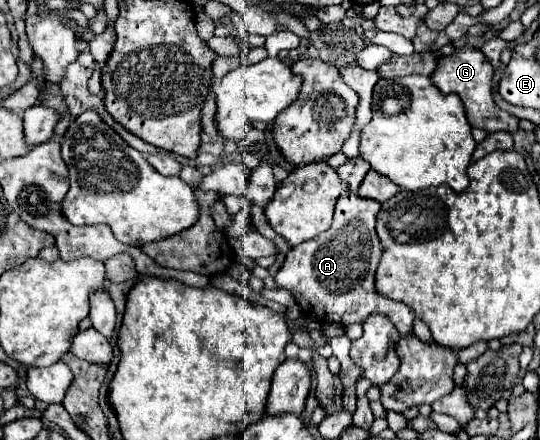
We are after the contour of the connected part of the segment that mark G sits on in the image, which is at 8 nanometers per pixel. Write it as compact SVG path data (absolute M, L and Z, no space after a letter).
M457 47L453 55L441 57L431 81L433 85L437 85L439 91L443 93L457 93L465 105L467 111L467 119L473 127L485 129L487 133L495 133L495 131L507 131L507 133L515 133L519 127L519 119L509 115L507 111L501 111L493 97L491 97L491 77L493 77L493 65L489 63L489 59L483 55L481 49L475 47Z

